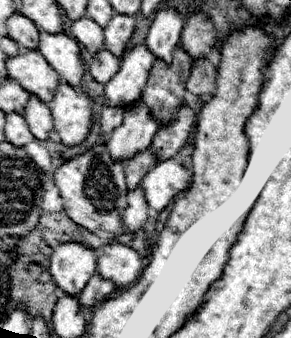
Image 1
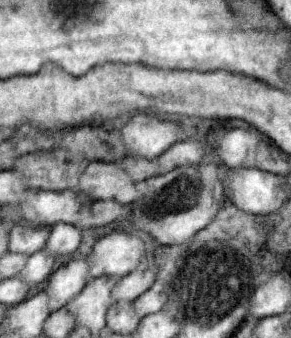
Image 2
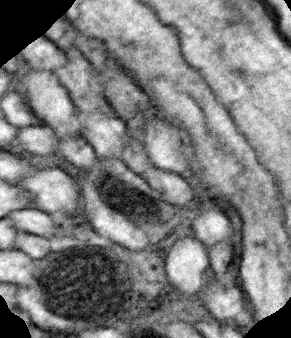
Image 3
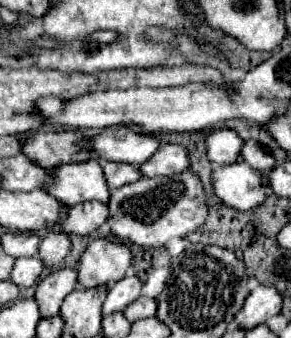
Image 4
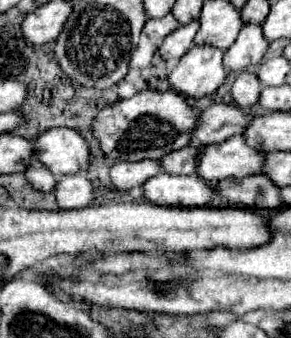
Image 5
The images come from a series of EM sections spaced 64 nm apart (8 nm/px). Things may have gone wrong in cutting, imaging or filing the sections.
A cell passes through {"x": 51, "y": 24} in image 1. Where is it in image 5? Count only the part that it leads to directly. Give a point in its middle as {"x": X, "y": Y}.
{"x": 286, "y": 19}

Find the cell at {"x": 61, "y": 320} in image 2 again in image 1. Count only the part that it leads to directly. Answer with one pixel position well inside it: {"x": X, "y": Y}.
{"x": 19, "y": 29}

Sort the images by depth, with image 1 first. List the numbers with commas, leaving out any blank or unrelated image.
1, 2, 3, 4, 5

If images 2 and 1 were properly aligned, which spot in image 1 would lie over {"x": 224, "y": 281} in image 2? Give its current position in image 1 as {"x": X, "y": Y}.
{"x": 1, "y": 194}

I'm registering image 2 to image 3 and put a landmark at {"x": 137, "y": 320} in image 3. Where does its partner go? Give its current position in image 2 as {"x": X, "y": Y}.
{"x": 265, "y": 262}

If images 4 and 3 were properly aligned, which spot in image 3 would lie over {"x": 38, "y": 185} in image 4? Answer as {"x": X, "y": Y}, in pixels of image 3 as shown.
{"x": 71, "y": 89}

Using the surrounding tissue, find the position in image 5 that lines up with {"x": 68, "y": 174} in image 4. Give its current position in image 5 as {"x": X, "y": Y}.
{"x": 223, "y": 167}

